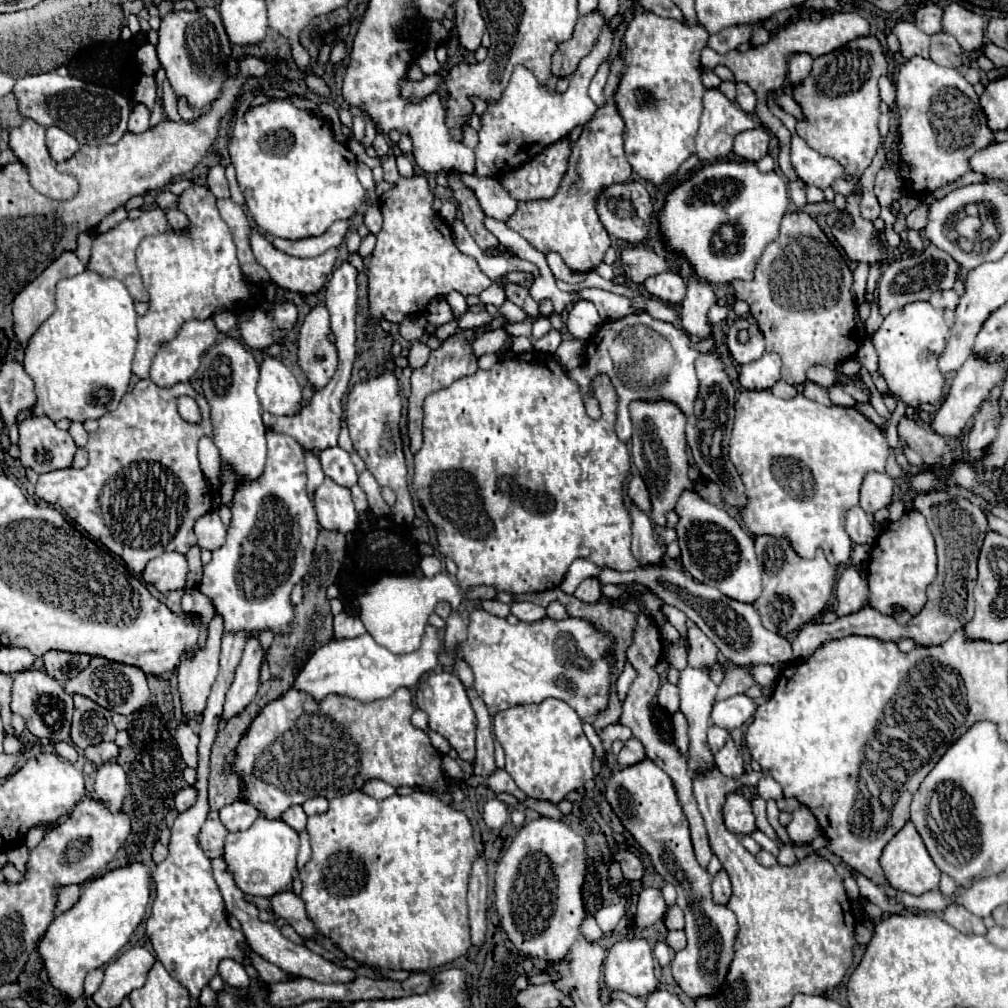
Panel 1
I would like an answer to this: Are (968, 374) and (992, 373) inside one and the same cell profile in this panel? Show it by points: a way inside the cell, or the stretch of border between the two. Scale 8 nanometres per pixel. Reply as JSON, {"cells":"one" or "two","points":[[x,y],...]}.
{"cells":"one","points":[[978,368]]}

